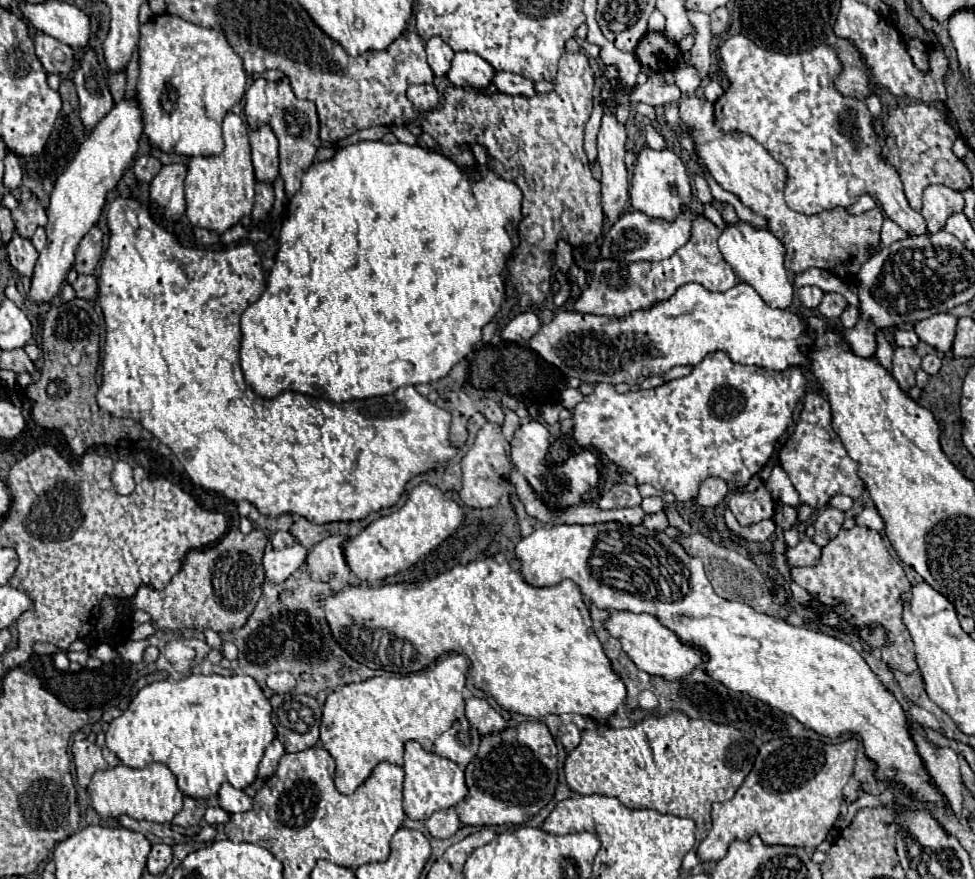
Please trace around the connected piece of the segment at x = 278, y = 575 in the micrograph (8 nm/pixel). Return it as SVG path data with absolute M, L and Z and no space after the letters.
M300 543L264 553L262 567L264 567L266 581L274 581L274 583L286 581L286 577L290 577L304 563L306 553L308 549L304 549Z

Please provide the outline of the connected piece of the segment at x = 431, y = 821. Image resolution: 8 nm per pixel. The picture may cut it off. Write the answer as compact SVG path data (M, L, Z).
M450 807L450 809L442 809L442 811L436 811L432 817L428 817L424 821L424 827L428 829L428 833L436 839L448 839L452 837L462 825L460 825L460 819L456 815L456 811Z

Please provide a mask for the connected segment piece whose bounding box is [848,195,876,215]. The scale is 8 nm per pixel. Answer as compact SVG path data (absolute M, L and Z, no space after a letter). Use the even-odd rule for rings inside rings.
M862 195L862 197L858 199L858 203L856 203L856 205L848 207L848 211L850 211L850 213L854 213L854 215L858 215L858 213L870 211L870 209L874 209L874 207L876 207L876 201L874 201L870 195Z

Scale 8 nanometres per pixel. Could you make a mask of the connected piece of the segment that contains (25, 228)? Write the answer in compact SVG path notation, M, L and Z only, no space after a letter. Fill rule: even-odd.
M32 197L24 205L20 205L16 211L12 211L12 219L16 223L16 231L24 239L30 239L34 235L36 227L46 223L46 209L42 207L40 199Z

